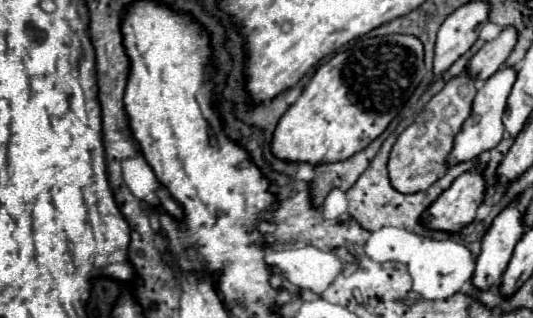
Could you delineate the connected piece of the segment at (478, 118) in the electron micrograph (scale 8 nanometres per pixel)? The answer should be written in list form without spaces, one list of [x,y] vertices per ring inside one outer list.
[[[502,65],[502,69],[498,69],[490,79],[486,79],[484,87],[478,89],[476,97],[474,97],[474,105],[472,105],[472,115],[466,119],[466,125],[462,127],[462,133],[458,133],[456,141],[454,141],[454,149],[450,153],[450,165],[462,163],[462,161],[470,161],[476,155],[480,155],[486,149],[492,149],[500,143],[502,135],[504,135],[504,125],[502,125],[502,115],[506,109],[506,99],[510,95],[510,89],[516,81],[516,69]]]

